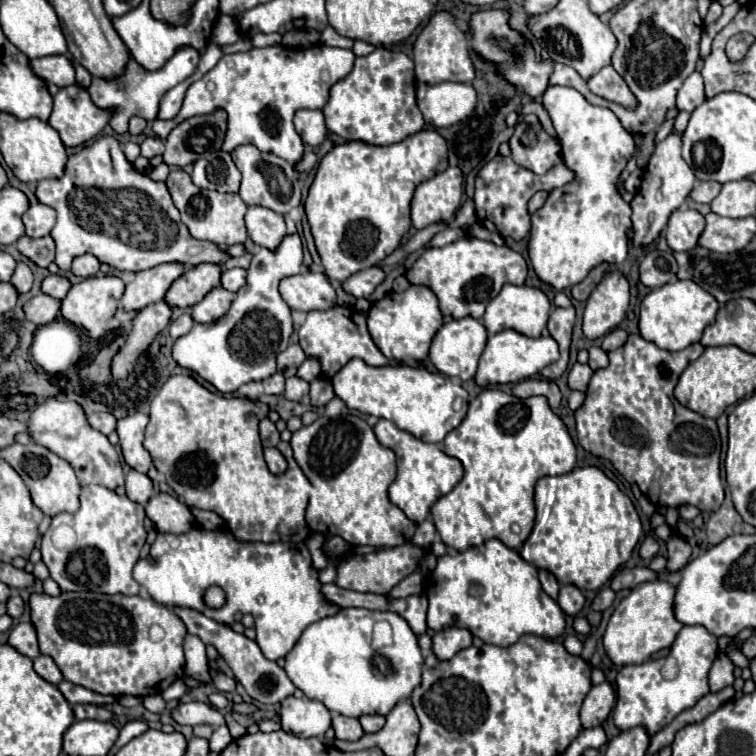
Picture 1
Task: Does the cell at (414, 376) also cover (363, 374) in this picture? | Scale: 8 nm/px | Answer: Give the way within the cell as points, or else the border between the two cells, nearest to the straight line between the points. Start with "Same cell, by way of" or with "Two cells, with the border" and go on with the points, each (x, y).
Same cell, by way of (388, 371)

